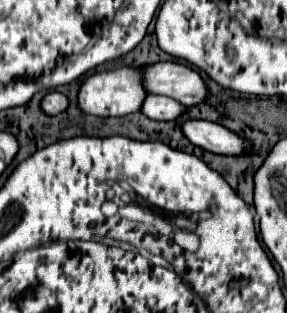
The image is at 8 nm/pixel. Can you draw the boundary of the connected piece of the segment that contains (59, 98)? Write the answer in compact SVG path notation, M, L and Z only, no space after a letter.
M49 92L43 100L41 100L41 110L47 114L47 116L55 116L59 112L63 112L67 108L67 98L59 92Z

